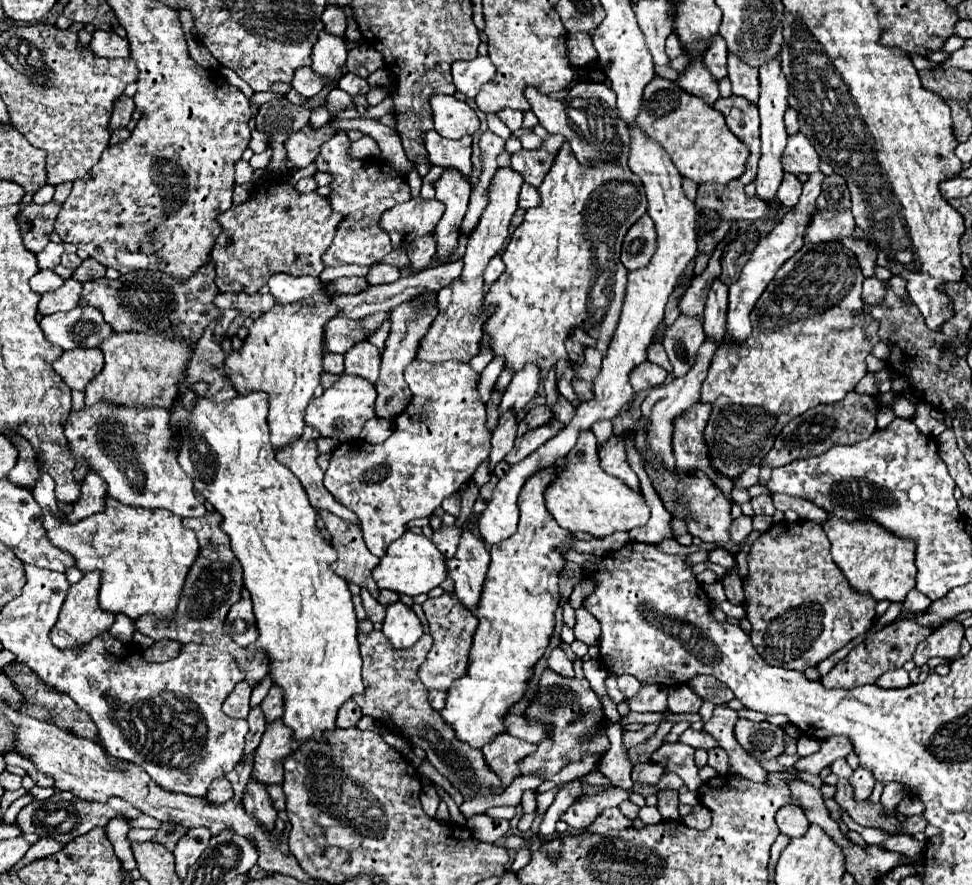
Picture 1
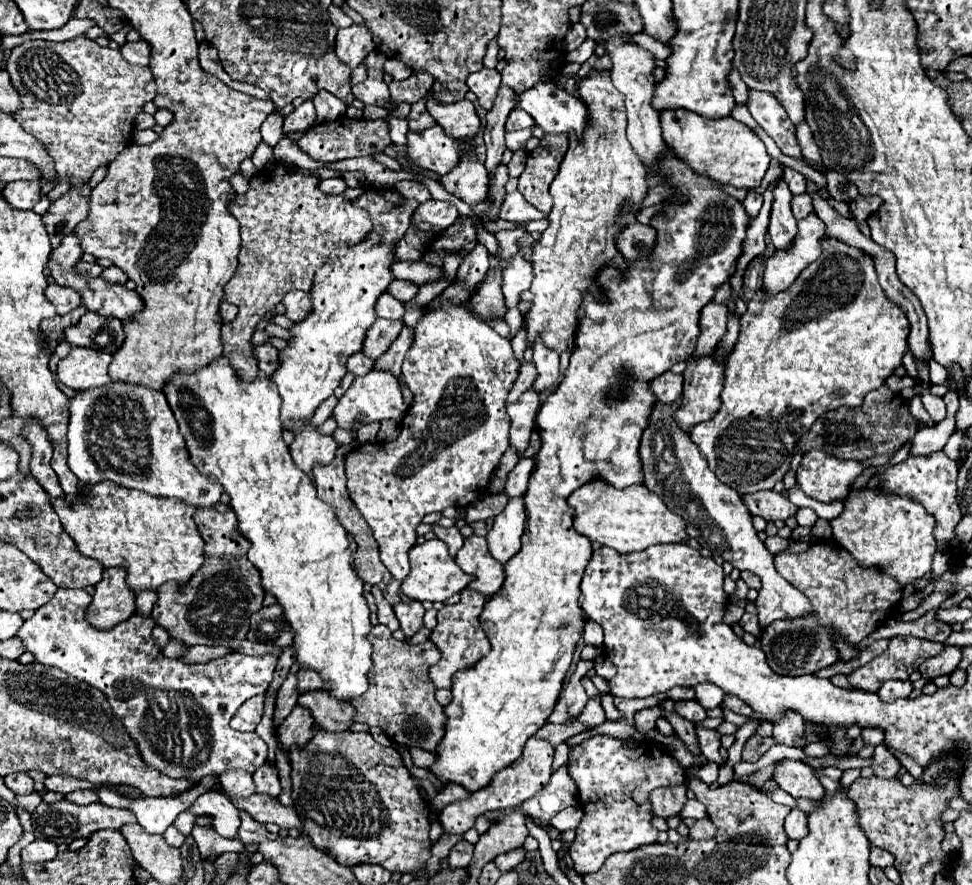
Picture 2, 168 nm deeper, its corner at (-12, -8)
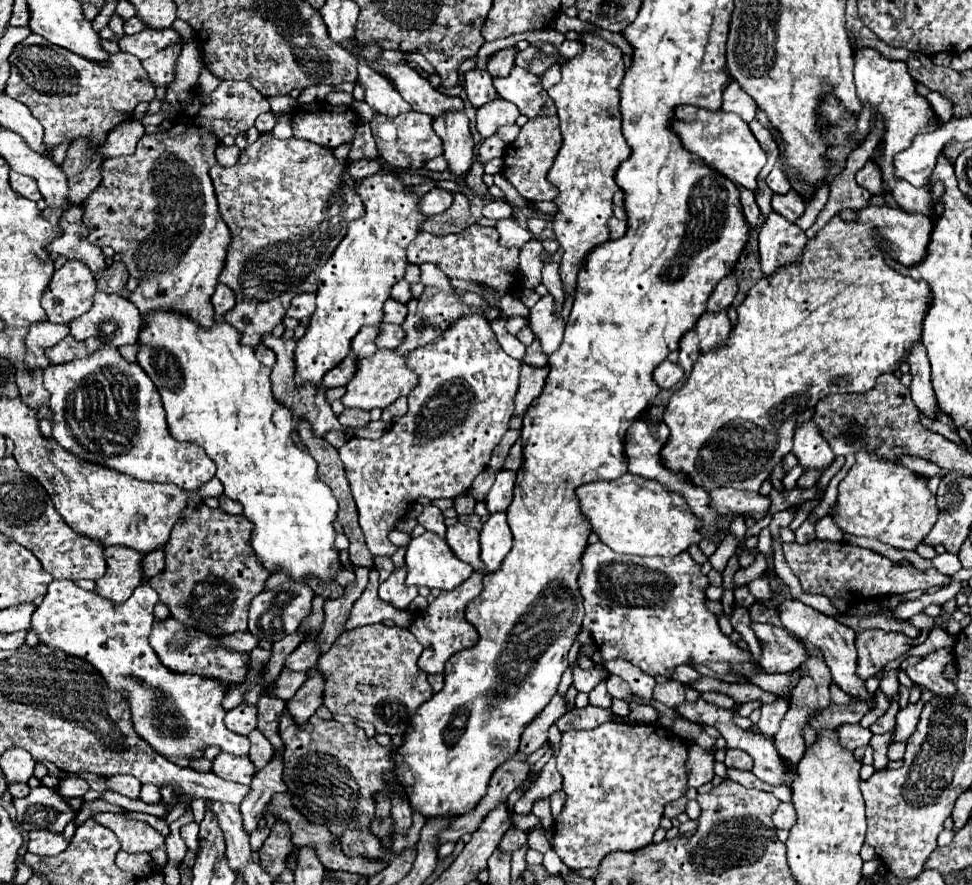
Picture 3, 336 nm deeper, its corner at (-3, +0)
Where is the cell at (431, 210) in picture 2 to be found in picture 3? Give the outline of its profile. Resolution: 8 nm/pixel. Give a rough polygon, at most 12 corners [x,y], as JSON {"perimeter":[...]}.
{"perimeter":[[434,188],[422,196],[426,216],[442,214],[452,206],[452,192]]}

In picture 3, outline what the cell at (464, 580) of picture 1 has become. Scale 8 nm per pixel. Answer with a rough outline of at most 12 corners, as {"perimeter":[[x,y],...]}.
{"perimeter":[[460,522],[446,530],[452,552],[482,570],[478,532]]}

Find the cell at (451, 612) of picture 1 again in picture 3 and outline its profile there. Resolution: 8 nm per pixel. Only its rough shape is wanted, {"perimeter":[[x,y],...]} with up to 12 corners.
{"perimeter":[[474,572],[440,592],[410,624],[424,646],[418,668],[442,674],[446,660],[478,642],[464,618],[482,592]]}

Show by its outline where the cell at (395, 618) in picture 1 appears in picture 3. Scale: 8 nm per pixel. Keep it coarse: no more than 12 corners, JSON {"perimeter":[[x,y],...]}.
{"perimeter":[[406,564],[380,584],[380,598],[400,610],[418,596],[406,586]]}

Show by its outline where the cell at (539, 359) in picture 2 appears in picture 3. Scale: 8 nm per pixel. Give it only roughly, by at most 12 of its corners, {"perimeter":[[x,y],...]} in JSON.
{"perimeter":[[552,294],[530,310],[528,326],[552,354],[564,334]]}

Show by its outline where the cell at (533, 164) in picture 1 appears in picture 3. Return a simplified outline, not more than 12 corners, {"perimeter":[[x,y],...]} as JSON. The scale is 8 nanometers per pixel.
{"perimeter":[[558,116],[528,120],[502,174],[528,202],[556,198]]}

